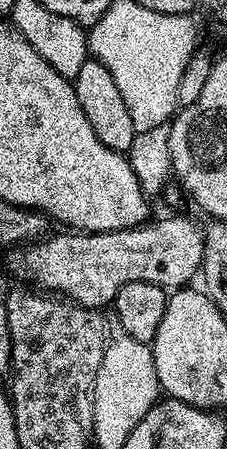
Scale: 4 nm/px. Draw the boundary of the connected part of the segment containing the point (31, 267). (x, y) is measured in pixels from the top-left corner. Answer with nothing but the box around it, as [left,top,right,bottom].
[16,215,205,309]

